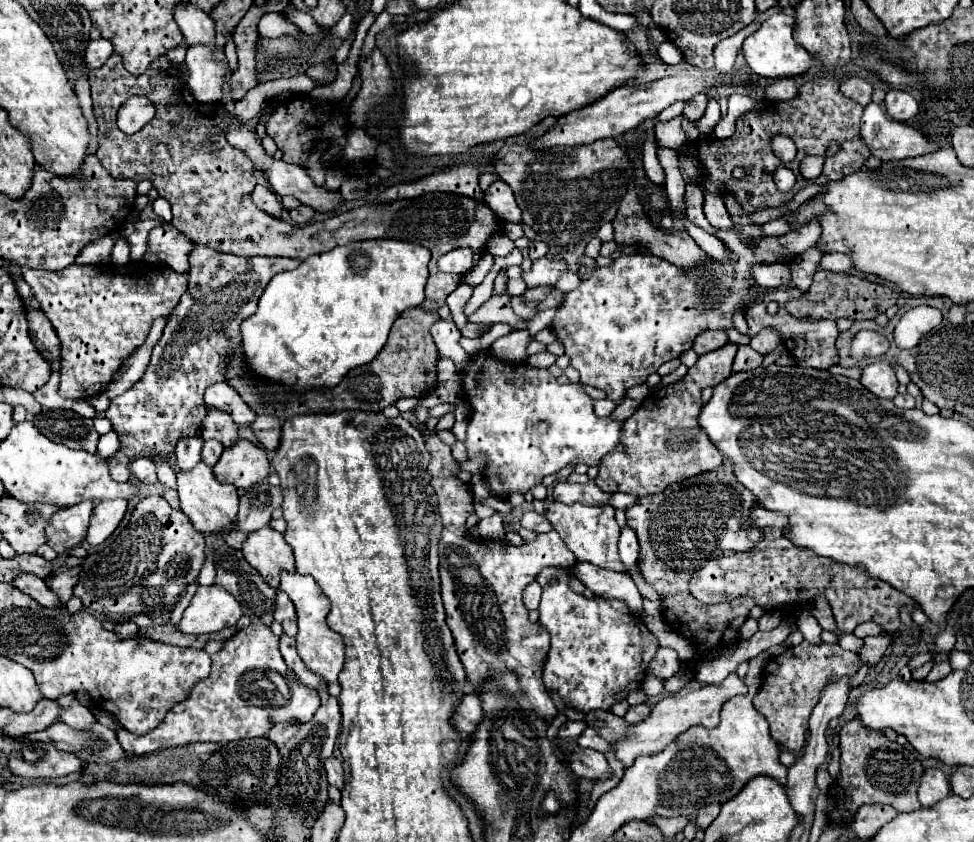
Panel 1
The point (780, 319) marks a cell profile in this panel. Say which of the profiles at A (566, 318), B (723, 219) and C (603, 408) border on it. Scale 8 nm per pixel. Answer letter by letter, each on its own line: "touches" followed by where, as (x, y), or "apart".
A: touches (752, 303)
B: apart
C: apart

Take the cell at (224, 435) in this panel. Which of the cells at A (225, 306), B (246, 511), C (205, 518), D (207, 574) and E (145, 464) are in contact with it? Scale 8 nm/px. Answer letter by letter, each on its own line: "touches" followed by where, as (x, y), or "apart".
A: touches (202, 421)
B: apart
C: apart
D: apart
E: apart

